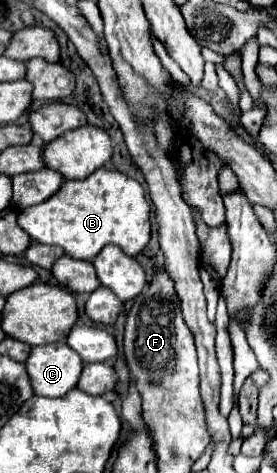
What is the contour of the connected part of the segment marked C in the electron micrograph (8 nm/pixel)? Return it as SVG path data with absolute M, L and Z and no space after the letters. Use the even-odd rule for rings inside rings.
M66 343L36 345L24 361L30 385L40 397L62 397L76 387L82 359Z

